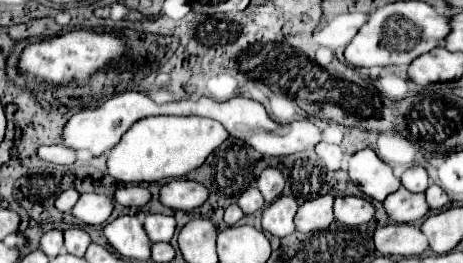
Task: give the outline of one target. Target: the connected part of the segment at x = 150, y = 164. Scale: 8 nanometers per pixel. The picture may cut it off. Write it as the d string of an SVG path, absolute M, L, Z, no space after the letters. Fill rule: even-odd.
M145 117L143 121L137 121L111 149L107 171L121 183L153 183L169 177L183 177L201 167L227 137L229 133L221 123L205 117Z

